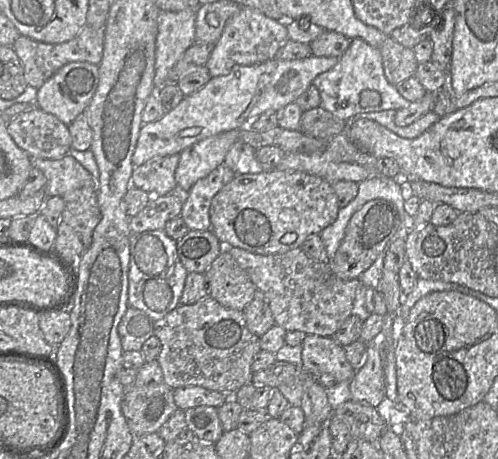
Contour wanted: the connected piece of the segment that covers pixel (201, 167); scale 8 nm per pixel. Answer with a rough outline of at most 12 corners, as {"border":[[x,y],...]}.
{"border":[[239,130],[205,138],[179,154],[177,192],[187,193],[225,162]]}

